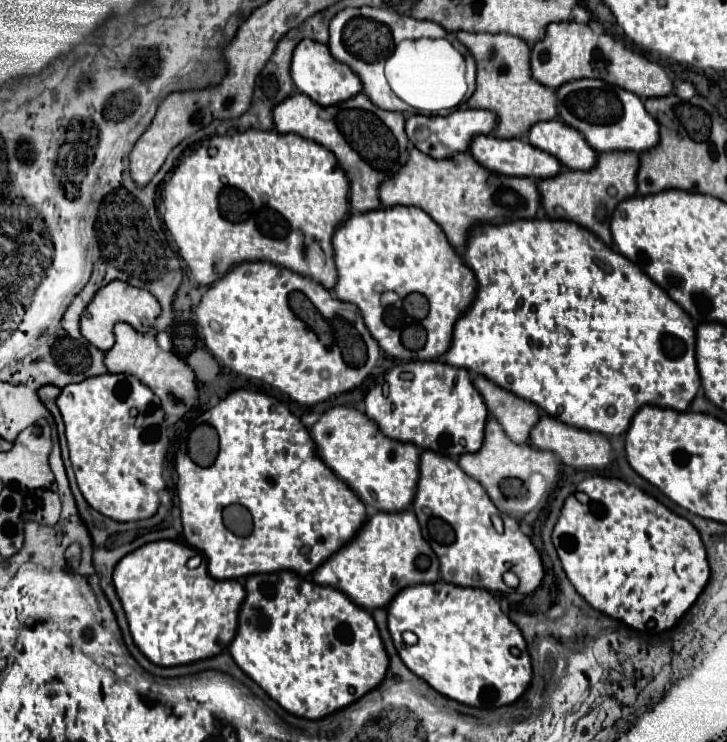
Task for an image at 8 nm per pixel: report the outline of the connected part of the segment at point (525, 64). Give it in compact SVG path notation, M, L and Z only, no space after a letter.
M456 32L456 38L472 52L478 78L476 90L468 100L470 108L486 108L498 114L496 130L492 132L496 138L520 138L526 134L536 122L552 120L558 116L558 98L556 90L542 86L534 80L530 72L530 46L516 36L510 34L470 34Z

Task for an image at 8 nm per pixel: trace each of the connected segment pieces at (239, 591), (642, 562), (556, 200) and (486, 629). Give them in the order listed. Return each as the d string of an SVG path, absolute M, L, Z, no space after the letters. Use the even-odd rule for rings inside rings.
M158 540L134 550L134 554L126 554L126 558L122 558L122 562L118 562L114 570L114 586L122 600L134 644L156 666L180 666L218 656L230 648L236 636L238 610L246 596L242 582L240 580L218 582L216 578L210 578L206 566L190 570L186 562L192 556L196 556L196 550L180 542Z
M594 476L582 480L578 490L586 492L590 502L580 504L574 496L568 496L552 532L552 542L576 592L592 608L608 614L610 618L622 620L630 628L644 630L648 620L654 620L658 630L672 628L696 602L710 576L706 550L698 530L688 520L672 514L656 498L624 480Z
M604 152L600 154L596 166L586 172L564 168L556 178L540 180L542 208L548 218L574 222L596 234L606 246L612 246L610 220L616 206L632 196L636 196L636 174L640 168L640 156L636 152Z
M438 580L434 584L416 584L408 586L390 602L388 606L388 630L392 634L394 646L402 658L402 662L418 674L422 680L426 680L434 690L440 694L468 704L476 708L500 708L506 704L516 702L532 680L532 660L526 648L526 640L518 626L500 610L498 600L482 588L460 588L454 584L448 584L444 580ZM410 630L418 636L416 646L408 646L402 640L402 632ZM510 648L518 648L520 654L514 656Z

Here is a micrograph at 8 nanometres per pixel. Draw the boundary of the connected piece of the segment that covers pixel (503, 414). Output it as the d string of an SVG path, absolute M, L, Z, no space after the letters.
M476 376L474 386L482 394L488 412L500 422L508 438L516 444L528 442L530 430L540 420L538 406L518 398L516 394L510 394L508 390L502 390L500 386L494 386L494 382L482 376Z

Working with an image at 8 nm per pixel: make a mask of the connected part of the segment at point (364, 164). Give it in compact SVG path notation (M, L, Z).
M364 92L342 104L326 108L312 102L304 94L294 94L276 106L272 116L278 132L292 132L314 140L336 156L340 168L350 178L350 208L354 212L370 212L380 208L380 184L392 178L408 160L410 142L404 132L404 114L378 108L370 98L366 98Z

